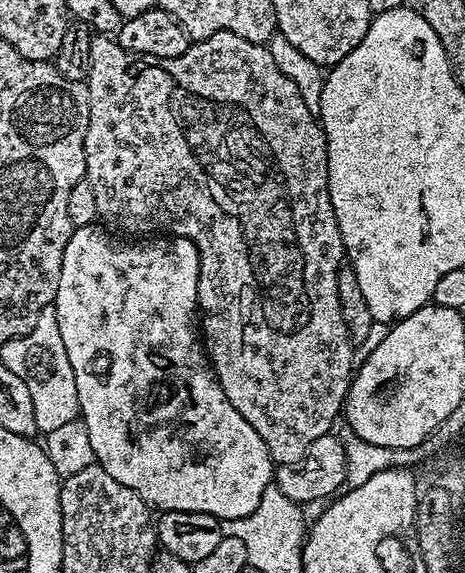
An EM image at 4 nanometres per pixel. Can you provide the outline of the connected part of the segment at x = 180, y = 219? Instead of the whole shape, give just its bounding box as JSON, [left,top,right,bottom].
[85,31,355,464]

